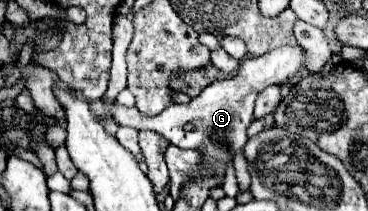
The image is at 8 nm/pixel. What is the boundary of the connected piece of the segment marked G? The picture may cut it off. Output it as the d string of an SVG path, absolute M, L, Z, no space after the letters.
M279 47L271 53L259 55L259 57L247 57L239 63L235 75L217 79L215 83L207 85L195 99L191 99L189 105L169 105L163 113L157 117L143 117L137 109L127 109L121 105L105 107L101 101L91 101L91 109L99 119L105 119L107 115L113 115L117 123L135 127L135 129L151 129L161 135L165 135L173 145L181 149L203 149L203 139L215 139L219 145L229 149L239 181L239 189L247 191L251 177L247 173L247 159L243 157L243 149L247 143L247 127L251 125L251 107L259 91L263 91L269 85L289 85L295 83L307 69L307 51L303 47Z

